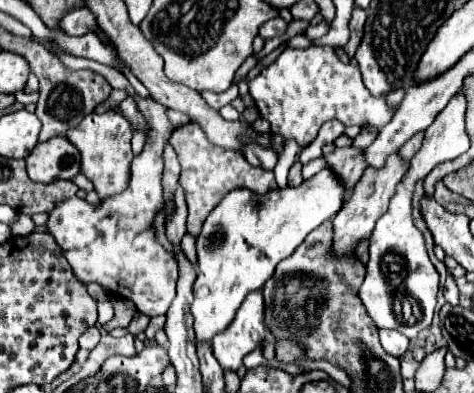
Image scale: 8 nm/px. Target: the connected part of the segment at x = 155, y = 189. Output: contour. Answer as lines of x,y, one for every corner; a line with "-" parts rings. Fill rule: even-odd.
52,52
72,70
90,69
104,75
114,89
126,91
134,101
138,111
144,115
150,131
146,137
146,145
140,155
136,155
130,163
130,181
126,191
102,199
98,205
88,203
80,197
70,197
58,201
56,207
48,213
46,229
60,245
62,255
72,267
74,277
84,283
98,283
102,285
110,297
128,299
136,305
136,309
148,317
166,315
168,307
176,297
176,279
178,279
178,265
176,259
158,243
154,217
164,209
162,199
162,167
164,167
164,145
168,143
174,125
168,119
168,107
154,101
152,97
140,97
128,79
112,67
100,63
75,57
70,54

